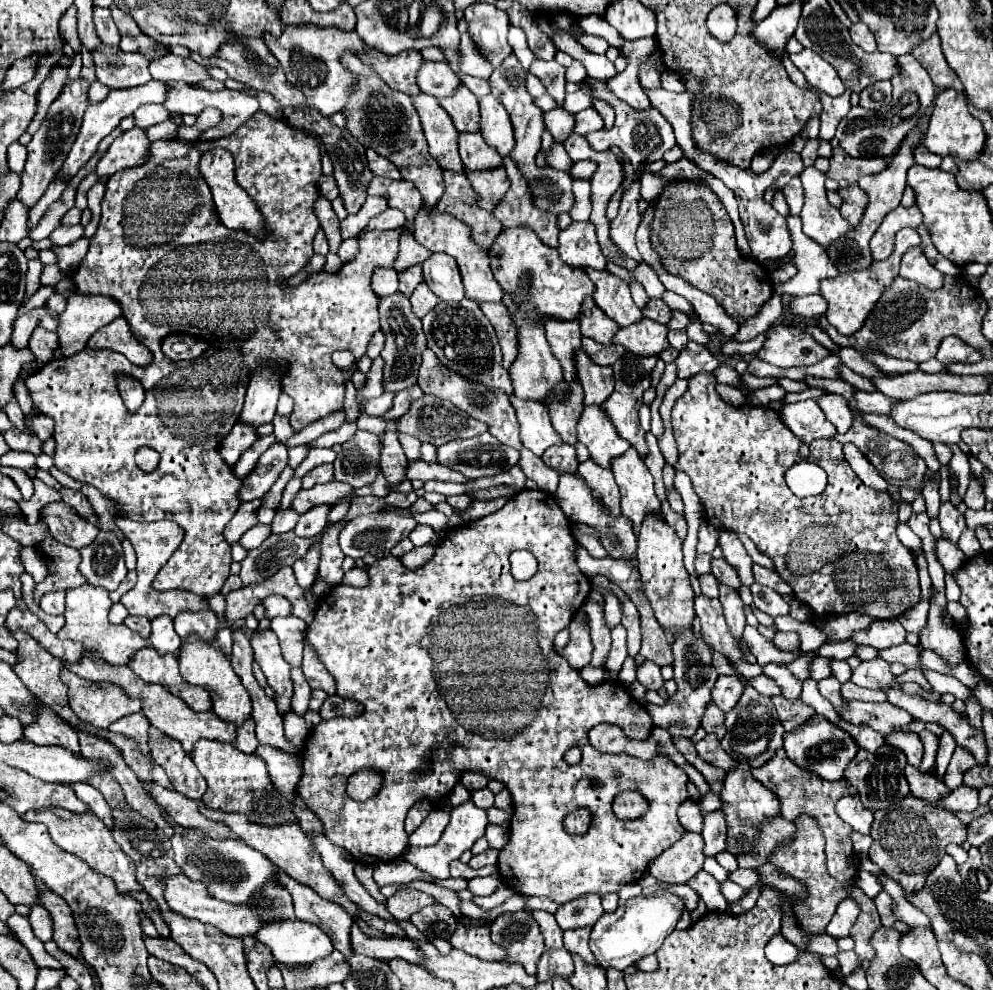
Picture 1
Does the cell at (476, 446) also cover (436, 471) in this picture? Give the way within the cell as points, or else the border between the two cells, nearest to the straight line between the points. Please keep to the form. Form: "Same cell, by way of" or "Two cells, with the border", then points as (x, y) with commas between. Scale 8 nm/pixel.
Two cells, with the border (438, 462), (441, 465), (445, 465), (446, 468), (454, 469), (455, 471), (462, 473), (462, 476), (468, 477), (468, 480)

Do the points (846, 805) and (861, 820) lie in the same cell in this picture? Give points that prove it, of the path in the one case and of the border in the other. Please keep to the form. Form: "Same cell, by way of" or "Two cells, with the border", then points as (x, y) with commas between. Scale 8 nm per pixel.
Same cell, by way of (850, 817)

